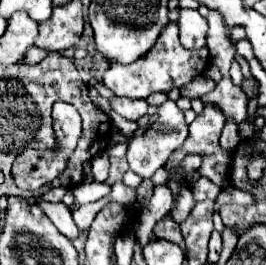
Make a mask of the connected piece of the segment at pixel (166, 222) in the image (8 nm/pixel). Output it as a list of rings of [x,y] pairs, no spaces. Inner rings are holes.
[[[166,215],[166,217],[162,217],[156,223],[154,235],[156,237],[162,237],[162,239],[168,239],[168,241],[174,241],[174,243],[178,243],[184,249],[184,239],[182,239],[182,235],[178,235],[178,225],[174,223],[172,215]]]

